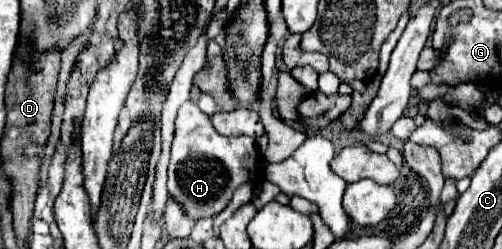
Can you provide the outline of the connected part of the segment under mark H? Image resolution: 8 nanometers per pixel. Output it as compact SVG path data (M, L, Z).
M185 101L175 119L175 139L171 145L171 161L169 161L169 181L167 189L171 197L177 197L185 205L185 211L193 219L213 217L221 213L233 191L247 181L257 183L263 175L265 159L255 147L251 137L221 137L211 125L209 117L191 101Z

